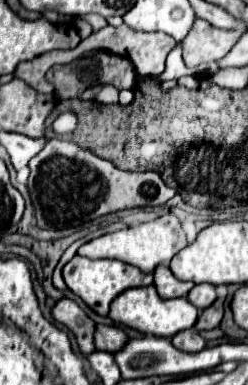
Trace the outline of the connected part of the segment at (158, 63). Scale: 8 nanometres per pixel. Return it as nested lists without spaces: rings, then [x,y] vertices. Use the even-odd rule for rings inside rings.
[[[107,25],[105,29],[99,29],[95,33],[91,33],[87,39],[83,39],[77,47],[79,47],[79,53],[87,53],[87,51],[97,51],[97,49],[103,49],[103,51],[111,51],[115,55],[121,55],[121,57],[127,57],[135,63],[135,69],[141,77],[147,77],[147,75],[161,75],[165,71],[165,59],[169,55],[169,51],[173,49],[175,41],[165,35],[165,33],[145,33],[145,31],[135,31],[131,29],[129,25],[121,25],[121,27],[111,27]]]

